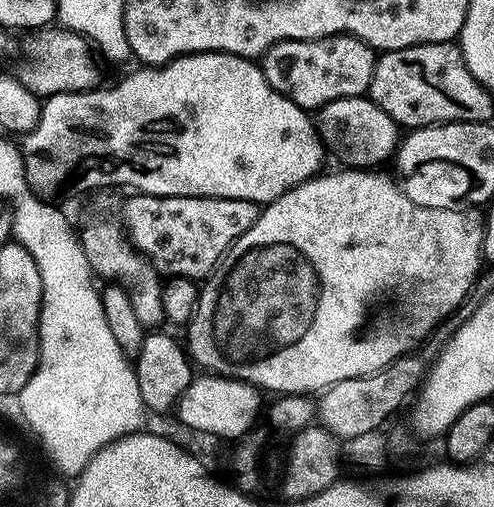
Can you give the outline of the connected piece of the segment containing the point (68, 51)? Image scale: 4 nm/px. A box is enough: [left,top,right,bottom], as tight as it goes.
[18,27,100,99]

